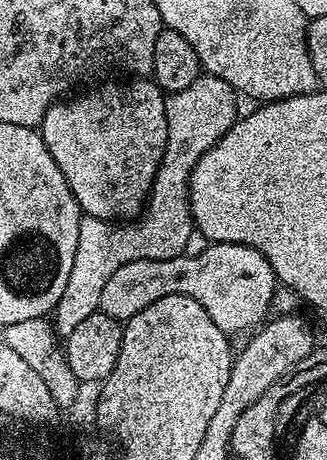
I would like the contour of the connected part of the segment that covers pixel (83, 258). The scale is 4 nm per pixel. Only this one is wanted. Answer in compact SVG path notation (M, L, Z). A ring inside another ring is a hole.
M201 75L184 91L171 93L165 98L166 147L142 212L127 223L81 216L74 268L70 271L66 291L62 291L62 299L54 310L54 328L61 338L67 339L82 319L99 310L102 287L106 287L106 279L110 279L122 263L130 263L134 259L174 259L184 254L194 228L188 198L192 168L238 119L236 100L236 92L228 81L207 75Z

